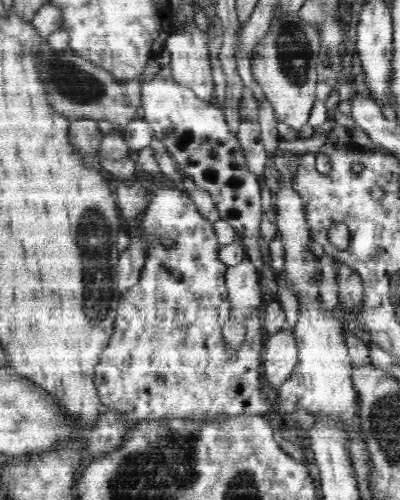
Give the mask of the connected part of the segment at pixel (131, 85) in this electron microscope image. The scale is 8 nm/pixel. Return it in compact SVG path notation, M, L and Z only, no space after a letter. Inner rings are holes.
M46 39L36 52L35 66L39 80L45 86L50 107L55 110L55 113L66 114L73 121L76 119L107 120L114 124L119 134L131 120L140 117L142 104L140 82L143 79L153 78L161 70L159 63L151 59L143 72L137 74L135 78L117 82L113 74L95 66L90 60L77 56L70 47L55 50Z

